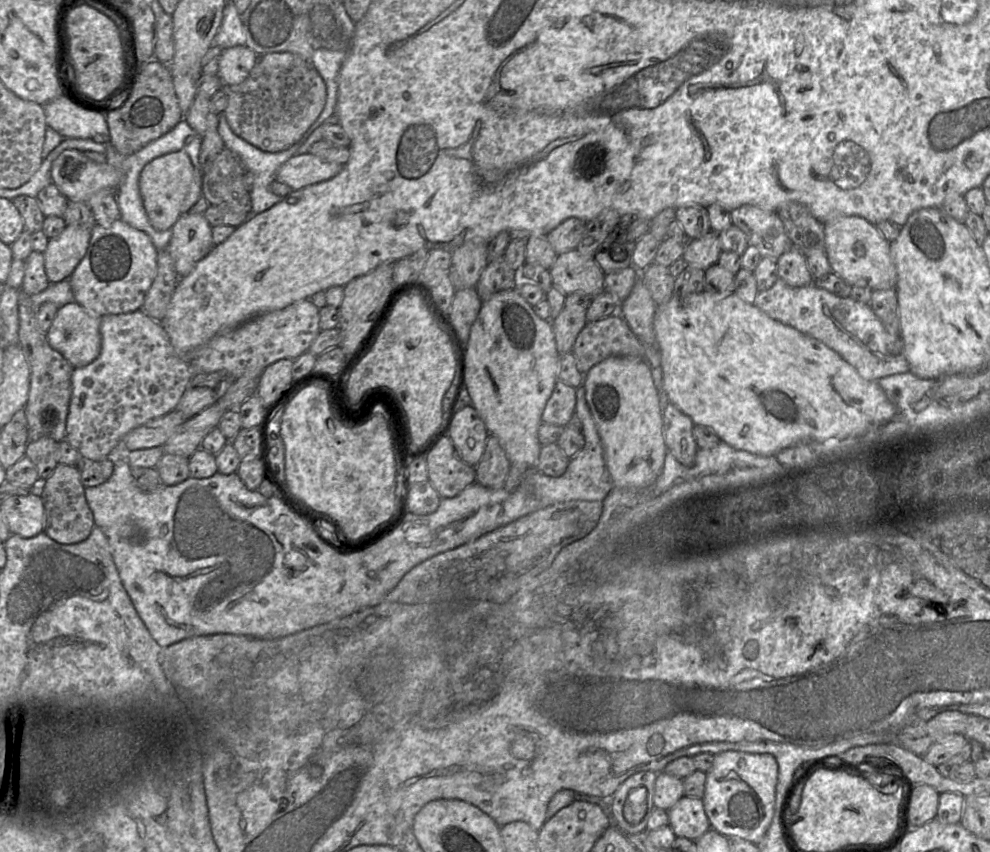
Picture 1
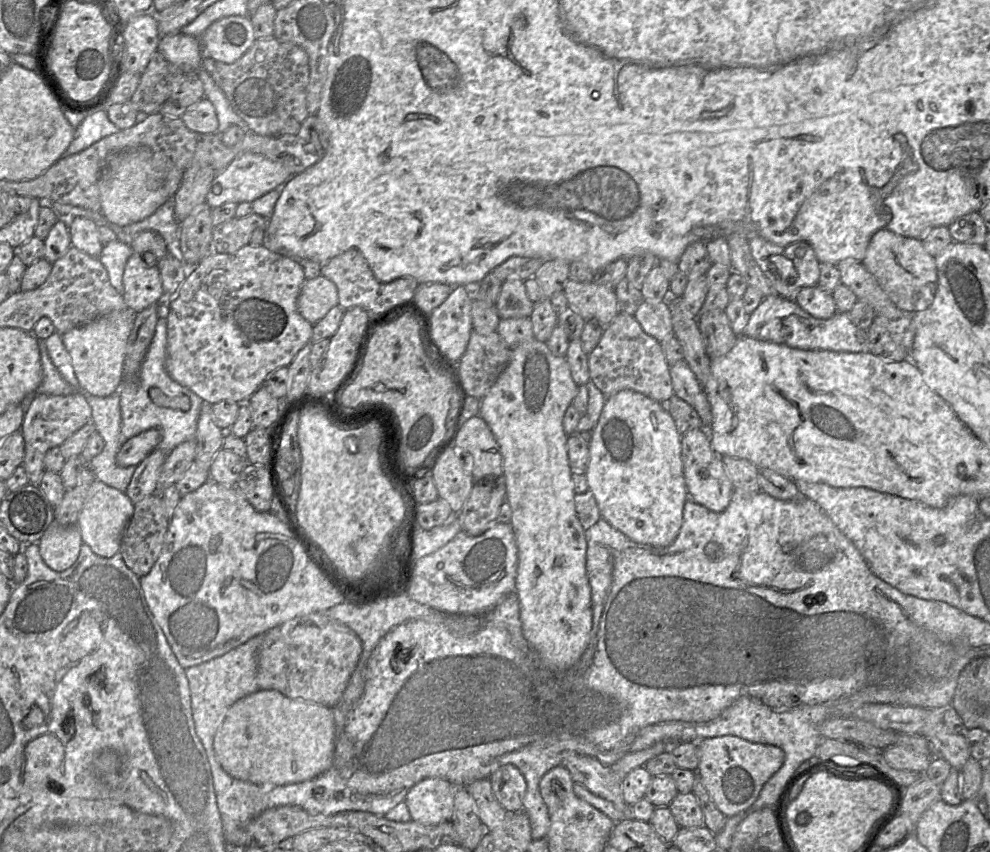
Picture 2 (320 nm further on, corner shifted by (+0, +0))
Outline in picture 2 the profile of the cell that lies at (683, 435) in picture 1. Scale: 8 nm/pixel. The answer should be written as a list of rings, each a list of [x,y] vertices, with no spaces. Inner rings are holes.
[[[692,429],[682,434],[681,458],[688,497],[710,511],[724,511],[731,501],[734,487],[721,457],[712,448],[709,436],[700,429]]]

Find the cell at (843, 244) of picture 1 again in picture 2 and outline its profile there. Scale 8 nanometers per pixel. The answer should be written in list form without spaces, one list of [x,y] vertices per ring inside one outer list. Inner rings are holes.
[[[879,230],[871,237],[862,264],[900,310],[915,313],[933,302],[938,279],[935,257],[924,249],[920,239]]]

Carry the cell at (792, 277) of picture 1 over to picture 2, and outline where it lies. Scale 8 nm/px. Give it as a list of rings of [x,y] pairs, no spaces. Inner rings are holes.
[[[818,285],[801,288],[794,301],[804,311],[818,319],[831,318],[838,312],[831,293]]]

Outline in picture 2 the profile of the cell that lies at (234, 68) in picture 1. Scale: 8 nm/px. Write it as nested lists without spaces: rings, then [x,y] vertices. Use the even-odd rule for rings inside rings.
[[[228,16],[213,22],[202,34],[203,56],[226,64],[238,60],[256,40],[248,16]]]

